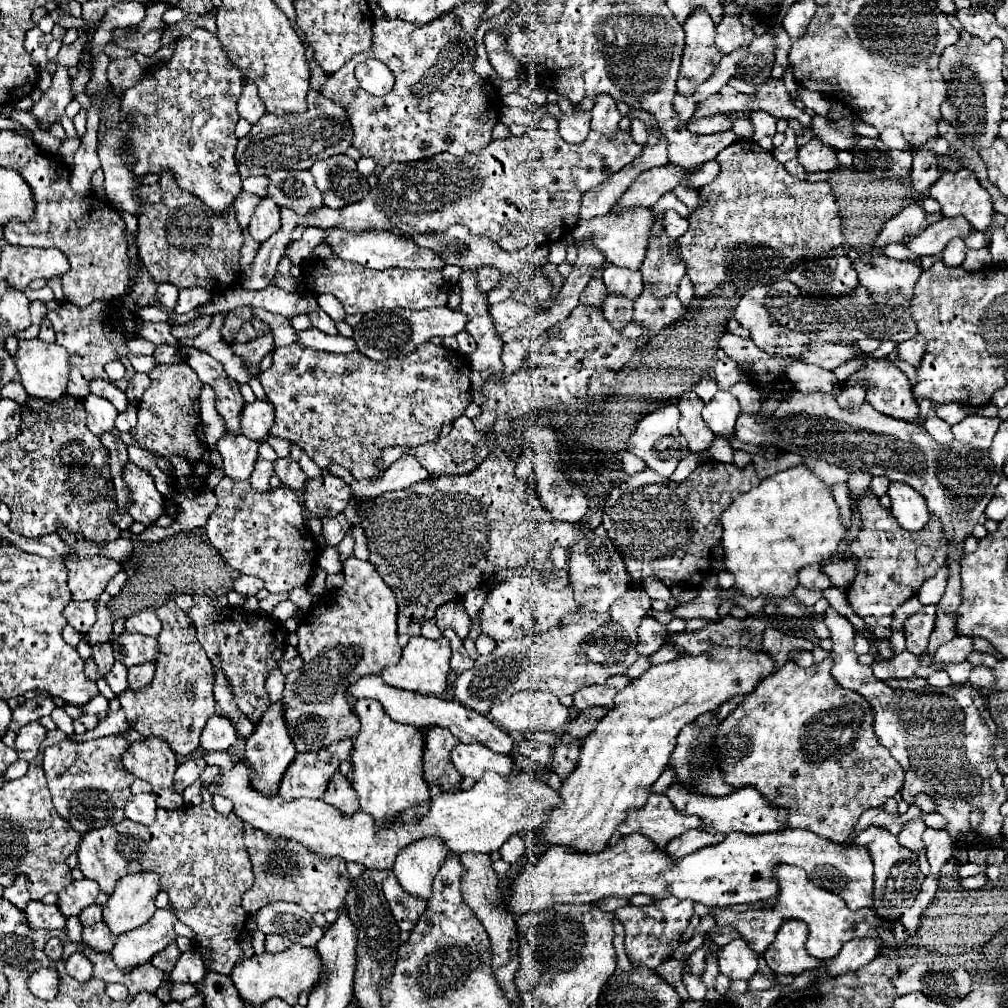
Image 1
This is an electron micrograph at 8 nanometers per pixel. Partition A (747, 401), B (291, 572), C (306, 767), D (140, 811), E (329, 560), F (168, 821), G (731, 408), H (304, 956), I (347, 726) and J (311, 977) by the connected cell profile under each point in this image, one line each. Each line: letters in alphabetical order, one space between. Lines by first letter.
A
B
C
D
E
F
G
H J
I

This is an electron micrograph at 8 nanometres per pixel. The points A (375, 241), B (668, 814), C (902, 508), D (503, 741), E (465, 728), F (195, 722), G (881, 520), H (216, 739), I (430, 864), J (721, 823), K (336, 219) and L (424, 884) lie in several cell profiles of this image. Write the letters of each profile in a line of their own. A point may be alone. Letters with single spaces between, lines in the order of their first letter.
A
B
C
D E
F
G
H
I L
J
K

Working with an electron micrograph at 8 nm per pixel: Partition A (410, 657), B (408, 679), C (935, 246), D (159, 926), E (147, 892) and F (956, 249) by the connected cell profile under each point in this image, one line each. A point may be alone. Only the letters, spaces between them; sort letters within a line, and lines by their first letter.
A B
C
D
E
F

